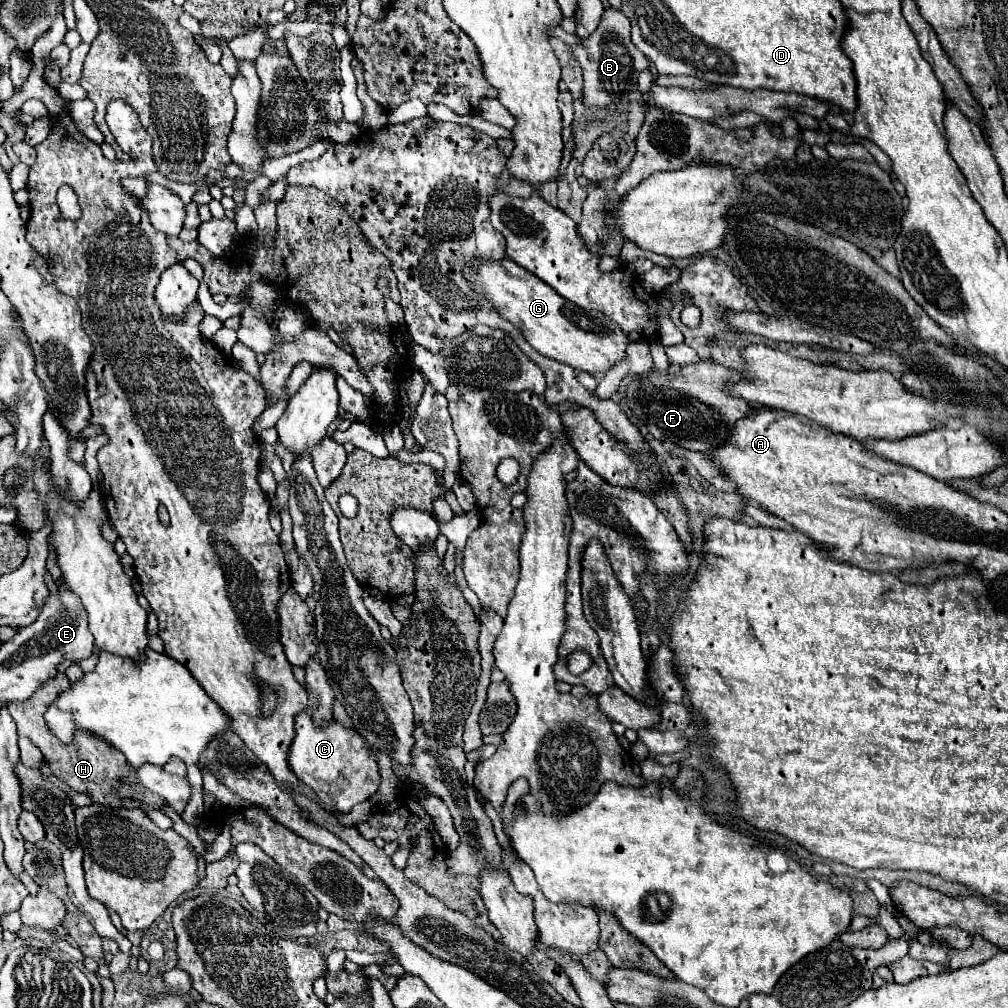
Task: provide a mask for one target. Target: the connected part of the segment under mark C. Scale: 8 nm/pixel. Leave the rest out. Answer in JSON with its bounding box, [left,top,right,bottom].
[289,709,379,813]

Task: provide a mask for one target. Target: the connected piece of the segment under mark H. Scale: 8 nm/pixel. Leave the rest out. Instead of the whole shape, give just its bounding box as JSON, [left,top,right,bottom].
[7,673,167,811]

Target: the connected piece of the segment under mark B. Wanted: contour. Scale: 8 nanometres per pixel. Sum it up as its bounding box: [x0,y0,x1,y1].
[571,9,649,109]

